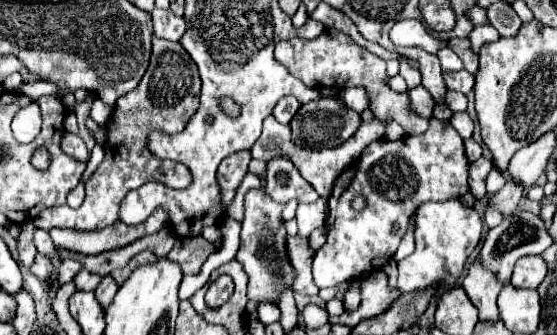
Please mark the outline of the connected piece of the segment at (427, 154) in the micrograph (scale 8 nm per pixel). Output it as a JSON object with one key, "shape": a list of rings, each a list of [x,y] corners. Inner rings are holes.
{"shape":[[[429,119],[429,129],[423,135],[407,135],[397,141],[381,139],[367,145],[365,153],[361,153],[361,157],[337,177],[327,201],[327,243],[313,257],[315,285],[323,289],[353,281],[363,273],[373,271],[373,261],[377,257],[379,269],[387,265],[421,203],[449,201],[469,191],[467,169],[469,161],[463,139],[449,123],[439,119]],[[359,195],[367,199],[367,207],[363,211],[353,211],[351,203]],[[393,223],[399,223],[401,227],[397,235],[391,235]]]}

